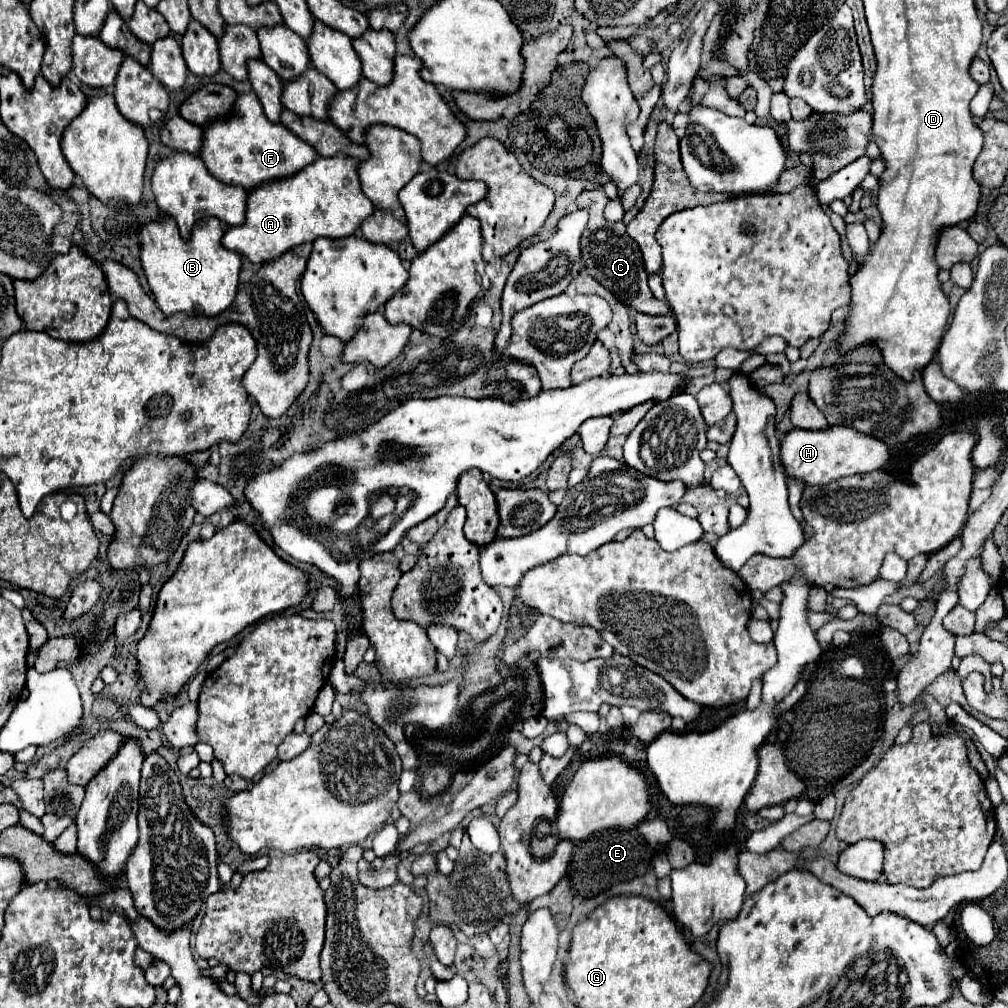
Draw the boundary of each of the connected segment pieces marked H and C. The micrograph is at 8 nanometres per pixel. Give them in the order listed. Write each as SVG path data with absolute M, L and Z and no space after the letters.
M829 426L825 430L791 430L781 442L781 462L789 476L801 478L809 486L829 484L831 480L879 470L891 458L891 450L879 438L857 432L849 426Z
M587 190L577 198L577 204L587 208L589 224L581 236L581 258L589 276L593 276L599 284L603 284L619 302L623 302L629 310L649 316L665 316L669 314L669 306L663 300L657 300L647 286L647 272L643 264L641 250L637 242L625 232L625 224L617 222L609 228L609 222L603 218L603 208L609 202L603 190Z

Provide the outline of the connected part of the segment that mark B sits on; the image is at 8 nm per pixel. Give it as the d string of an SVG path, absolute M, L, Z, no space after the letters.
M205 216L193 226L191 240L179 236L177 224L171 218L163 222L151 222L141 230L141 264L149 282L149 288L165 316L185 312L187 316L217 316L227 310L237 294L241 256L227 250L221 244L223 226L221 220Z

